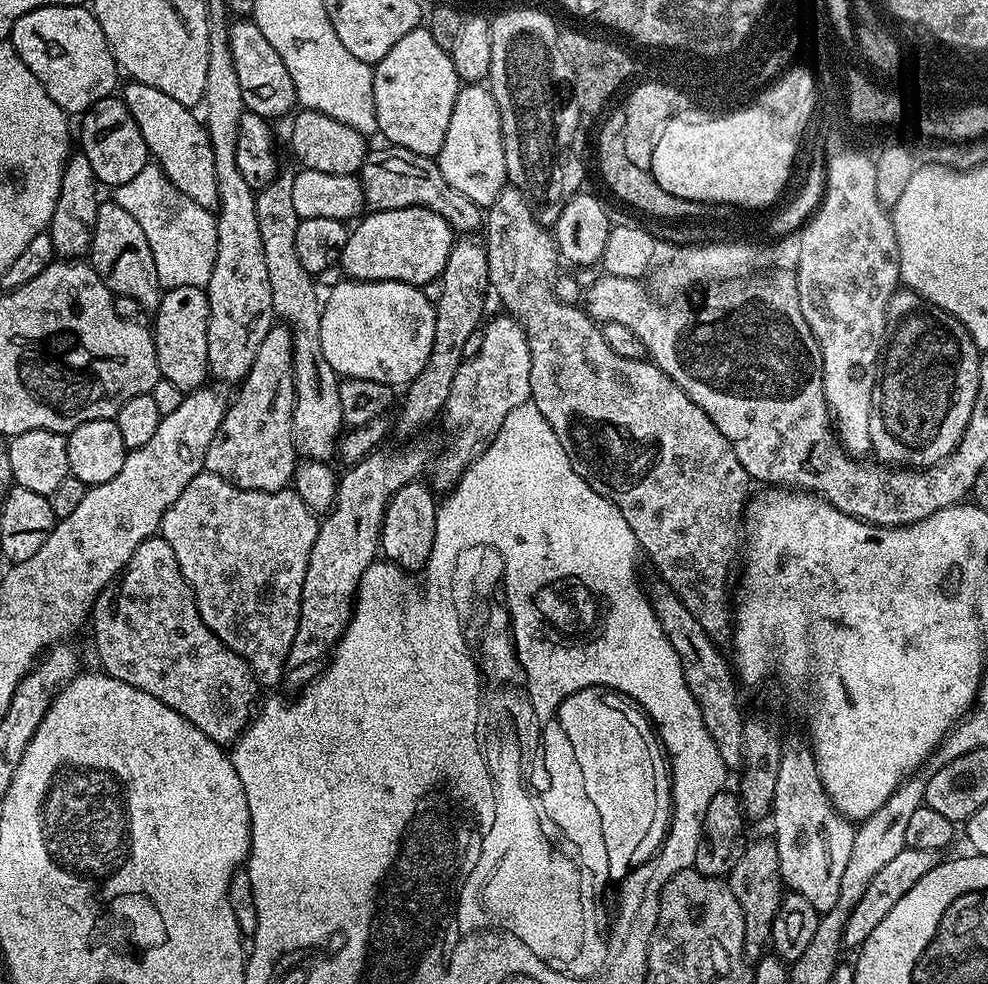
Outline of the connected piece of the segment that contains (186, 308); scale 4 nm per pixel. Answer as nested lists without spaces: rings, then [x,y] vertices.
[[[178,286],[169,288],[160,297],[160,304],[154,310],[156,316],[156,328],[151,329],[152,341],[158,354],[158,370],[166,382],[174,382],[178,390],[185,394],[196,388],[205,387],[209,379],[208,371],[208,319],[210,318],[210,306],[208,305],[208,294],[203,287]]]

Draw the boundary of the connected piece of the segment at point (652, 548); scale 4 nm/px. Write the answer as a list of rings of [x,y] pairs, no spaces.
[[[506,186],[498,194],[498,198],[494,198],[492,205],[486,209],[486,231],[483,233],[482,240],[488,250],[488,282],[491,291],[494,296],[496,292],[497,298],[504,303],[503,311],[524,327],[524,333],[528,339],[530,346],[530,390],[532,391],[530,403],[538,406],[542,418],[546,418],[546,422],[550,422],[554,434],[558,434],[558,442],[562,442],[562,450],[566,450],[573,470],[590,487],[598,490],[598,494],[602,494],[611,504],[618,506],[622,518],[626,518],[630,530],[634,530],[634,538],[640,543],[647,559],[649,556],[653,566],[660,571],[659,579],[671,588],[672,593],[684,603],[686,610],[690,610],[690,614],[694,614],[694,618],[698,618],[698,622],[702,622],[702,630],[706,630],[717,645],[727,645],[730,640],[730,629],[734,624],[734,608],[730,603],[730,596],[728,600],[728,579],[731,578],[736,563],[738,568],[742,560],[742,533],[746,528],[746,505],[750,499],[750,491],[748,492],[750,478],[746,474],[746,470],[742,470],[742,462],[738,462],[738,454],[734,454],[732,443],[722,434],[722,430],[718,430],[716,423],[688,397],[686,390],[678,387],[660,367],[647,359],[631,360],[630,358],[622,358],[622,354],[614,354],[614,350],[610,350],[610,346],[606,346],[606,338],[602,338],[601,325],[593,320],[583,307],[567,304],[556,297],[554,294],[554,282],[558,275],[556,241],[553,233],[536,220],[533,205],[523,192],[519,192],[514,187]]]

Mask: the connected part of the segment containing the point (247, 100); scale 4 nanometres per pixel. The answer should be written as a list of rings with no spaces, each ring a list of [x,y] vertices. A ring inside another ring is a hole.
[[[251,18],[237,19],[228,29],[228,41],[230,54],[234,58],[234,71],[238,73],[238,86],[242,86],[242,102],[245,109],[265,118],[284,115],[287,117],[298,104],[294,78],[290,78],[286,62],[278,58],[278,50],[270,46],[266,34],[258,30],[256,21]]]

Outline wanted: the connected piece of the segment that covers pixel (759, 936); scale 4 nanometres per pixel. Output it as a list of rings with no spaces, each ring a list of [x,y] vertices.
[[[775,839],[756,840],[745,847],[742,858],[738,858],[738,866],[727,877],[726,883],[731,888],[734,898],[742,906],[744,915],[744,959],[755,961],[756,944],[769,939],[772,934],[772,920],[776,911],[780,909],[782,899],[782,881],[780,879],[780,867],[778,866],[778,850]]]

